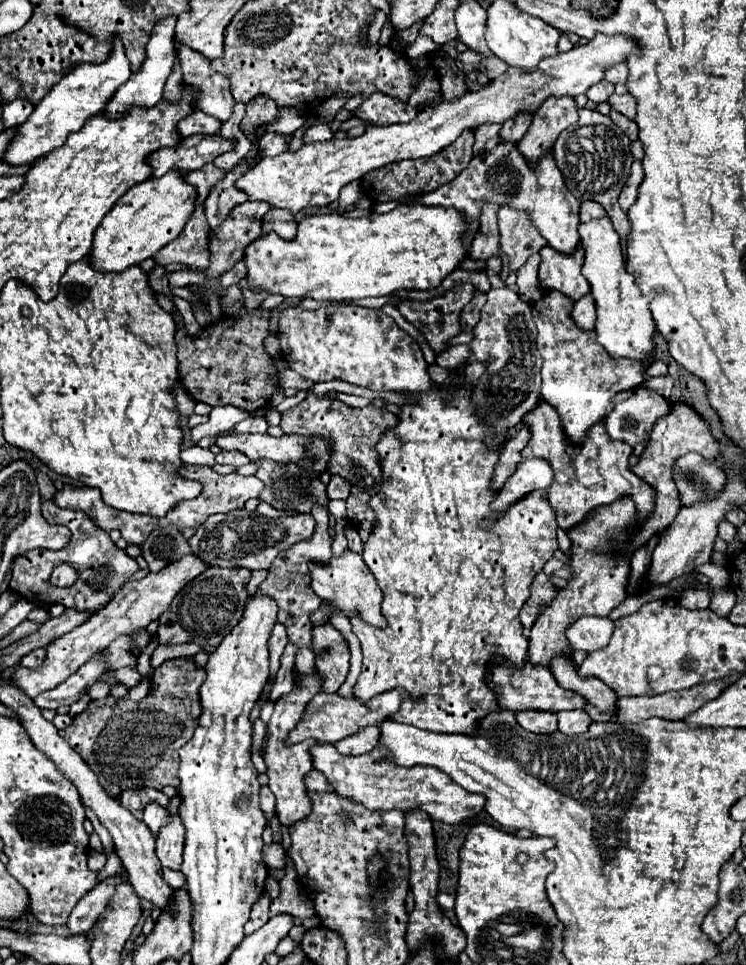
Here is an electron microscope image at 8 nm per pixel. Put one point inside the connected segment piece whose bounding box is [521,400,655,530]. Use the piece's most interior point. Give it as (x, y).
(596, 471)

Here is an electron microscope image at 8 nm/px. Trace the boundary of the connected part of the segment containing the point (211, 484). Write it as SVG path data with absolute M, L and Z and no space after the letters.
M181 466L179 476L183 478L193 478L197 482L203 484L203 490L197 498L193 500L181 500L177 502L177 506L173 506L167 516L163 518L165 520L165 526L171 526L171 528L177 528L177 530L183 530L183 528L197 528L201 526L211 514L217 514L217 512L229 512L229 510L235 510L235 508L243 508L243 504L249 500L249 498L257 498L261 492L263 492L263 482L257 478L257 476L241 476L237 472L231 472L227 476L223 474L217 474L213 472L213 468L209 466Z

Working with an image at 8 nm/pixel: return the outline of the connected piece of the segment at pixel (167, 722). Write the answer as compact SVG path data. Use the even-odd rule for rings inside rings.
M171 658L165 660L155 672L153 672L153 682L151 682L151 692L141 700L133 702L129 698L101 698L101 700L91 700L87 710L81 712L79 716L73 718L71 726L59 730L59 734L79 750L83 760L89 764L89 768L97 774L99 782L103 788L107 788L109 794L119 798L119 794L125 788L141 788L141 786L151 786L155 790L161 790L163 786L179 786L179 750L183 744L189 742L193 736L197 724L199 724L199 714L201 710L201 700L199 700L199 688L205 682L207 672L205 668L195 666L193 658ZM177 684L185 684L185 688L177 688Z

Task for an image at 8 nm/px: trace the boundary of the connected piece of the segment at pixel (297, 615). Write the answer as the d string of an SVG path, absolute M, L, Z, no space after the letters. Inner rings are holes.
M315 504L311 514L317 520L317 528L313 538L307 544L293 544L291 550L285 550L283 554L279 554L279 558L275 558L275 562L269 568L269 576L267 580L259 586L259 590L271 598L277 600L279 606L279 622L287 628L289 640L297 646L297 648L311 648L313 644L313 624L311 624L311 614L319 610L321 598L317 594L313 594L311 590L311 572L307 568L307 562L311 562L311 558L315 558L317 562L327 562L327 558L331 556L331 536L329 536L329 510L323 504Z

